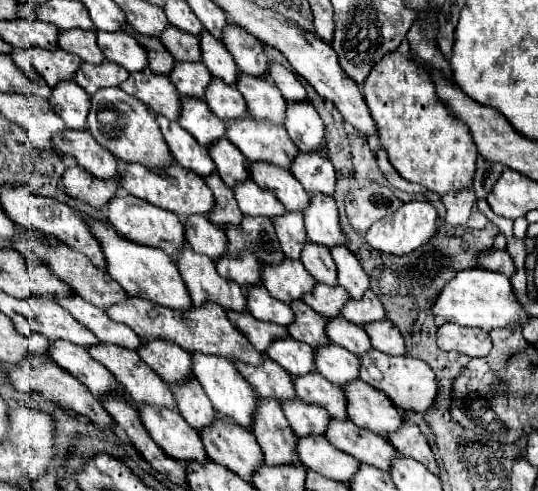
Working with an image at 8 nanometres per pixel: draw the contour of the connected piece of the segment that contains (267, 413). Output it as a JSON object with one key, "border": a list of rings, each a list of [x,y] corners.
{"border":[[[256,395],[256,409],[250,431],[262,447],[264,461],[268,465],[300,463],[300,457],[296,455],[296,435],[290,431],[278,399]]]}

